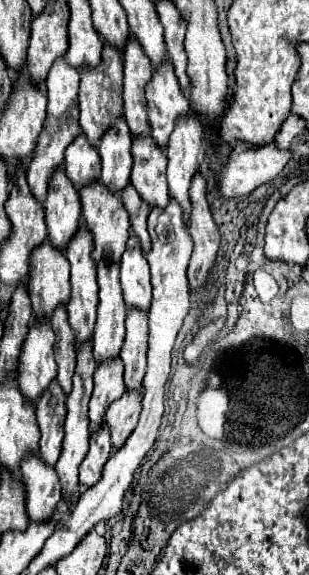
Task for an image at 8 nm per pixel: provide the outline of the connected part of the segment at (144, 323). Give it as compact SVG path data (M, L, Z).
M130 309L126 315L126 337L120 349L126 373L124 381L128 389L138 389L146 373L146 347L148 347L148 313Z

